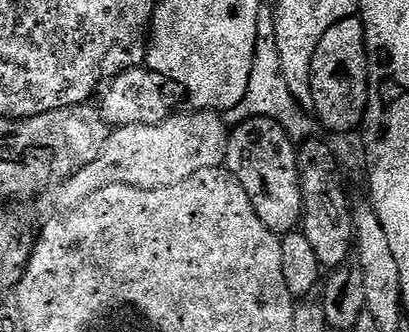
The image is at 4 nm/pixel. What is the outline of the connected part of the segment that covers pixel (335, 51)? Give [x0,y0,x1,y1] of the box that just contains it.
[311,16,369,133]

